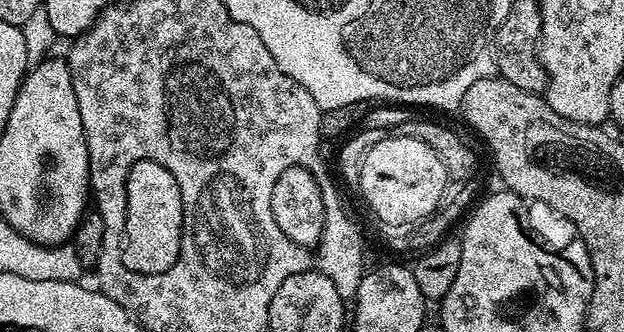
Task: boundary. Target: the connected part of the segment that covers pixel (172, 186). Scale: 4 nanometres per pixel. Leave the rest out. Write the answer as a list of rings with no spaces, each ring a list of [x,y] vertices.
[[[136,161],[125,186],[125,244],[123,263],[135,274],[154,275],[168,271],[181,252],[184,231],[184,197],[180,180],[156,161]]]

